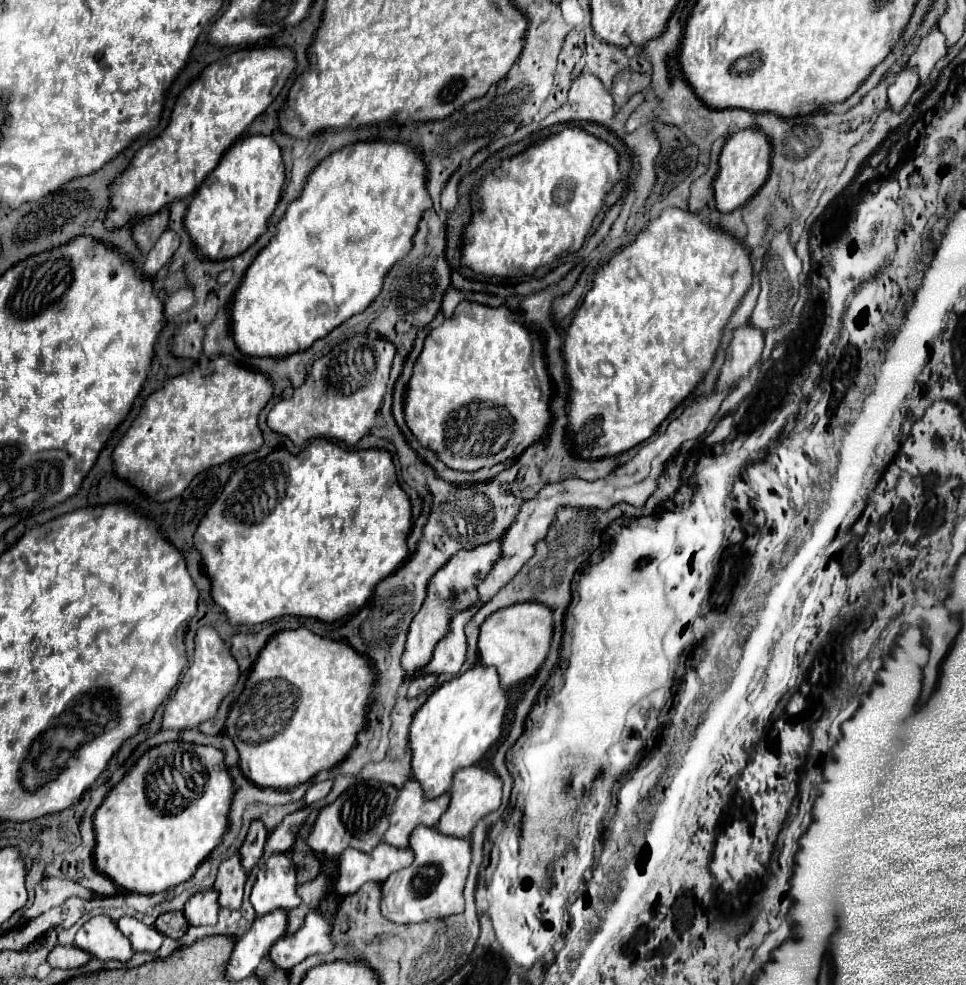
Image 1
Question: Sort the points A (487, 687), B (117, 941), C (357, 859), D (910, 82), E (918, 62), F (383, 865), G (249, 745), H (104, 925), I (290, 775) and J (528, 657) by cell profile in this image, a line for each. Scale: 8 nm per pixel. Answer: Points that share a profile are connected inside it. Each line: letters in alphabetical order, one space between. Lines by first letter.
A
B H
C F
D
E
G I
J

